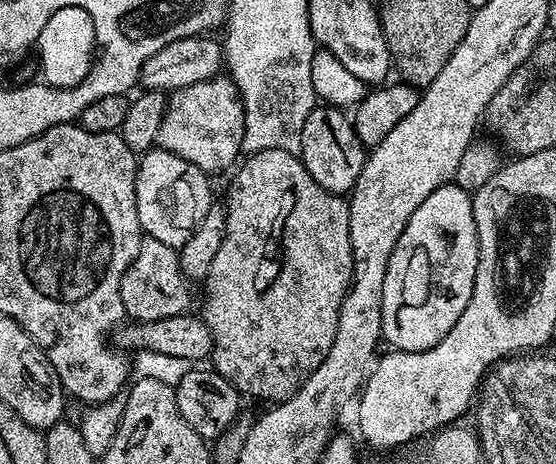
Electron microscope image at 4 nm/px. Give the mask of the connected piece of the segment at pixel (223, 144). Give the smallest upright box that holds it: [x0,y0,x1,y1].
[157,74,244,174]

